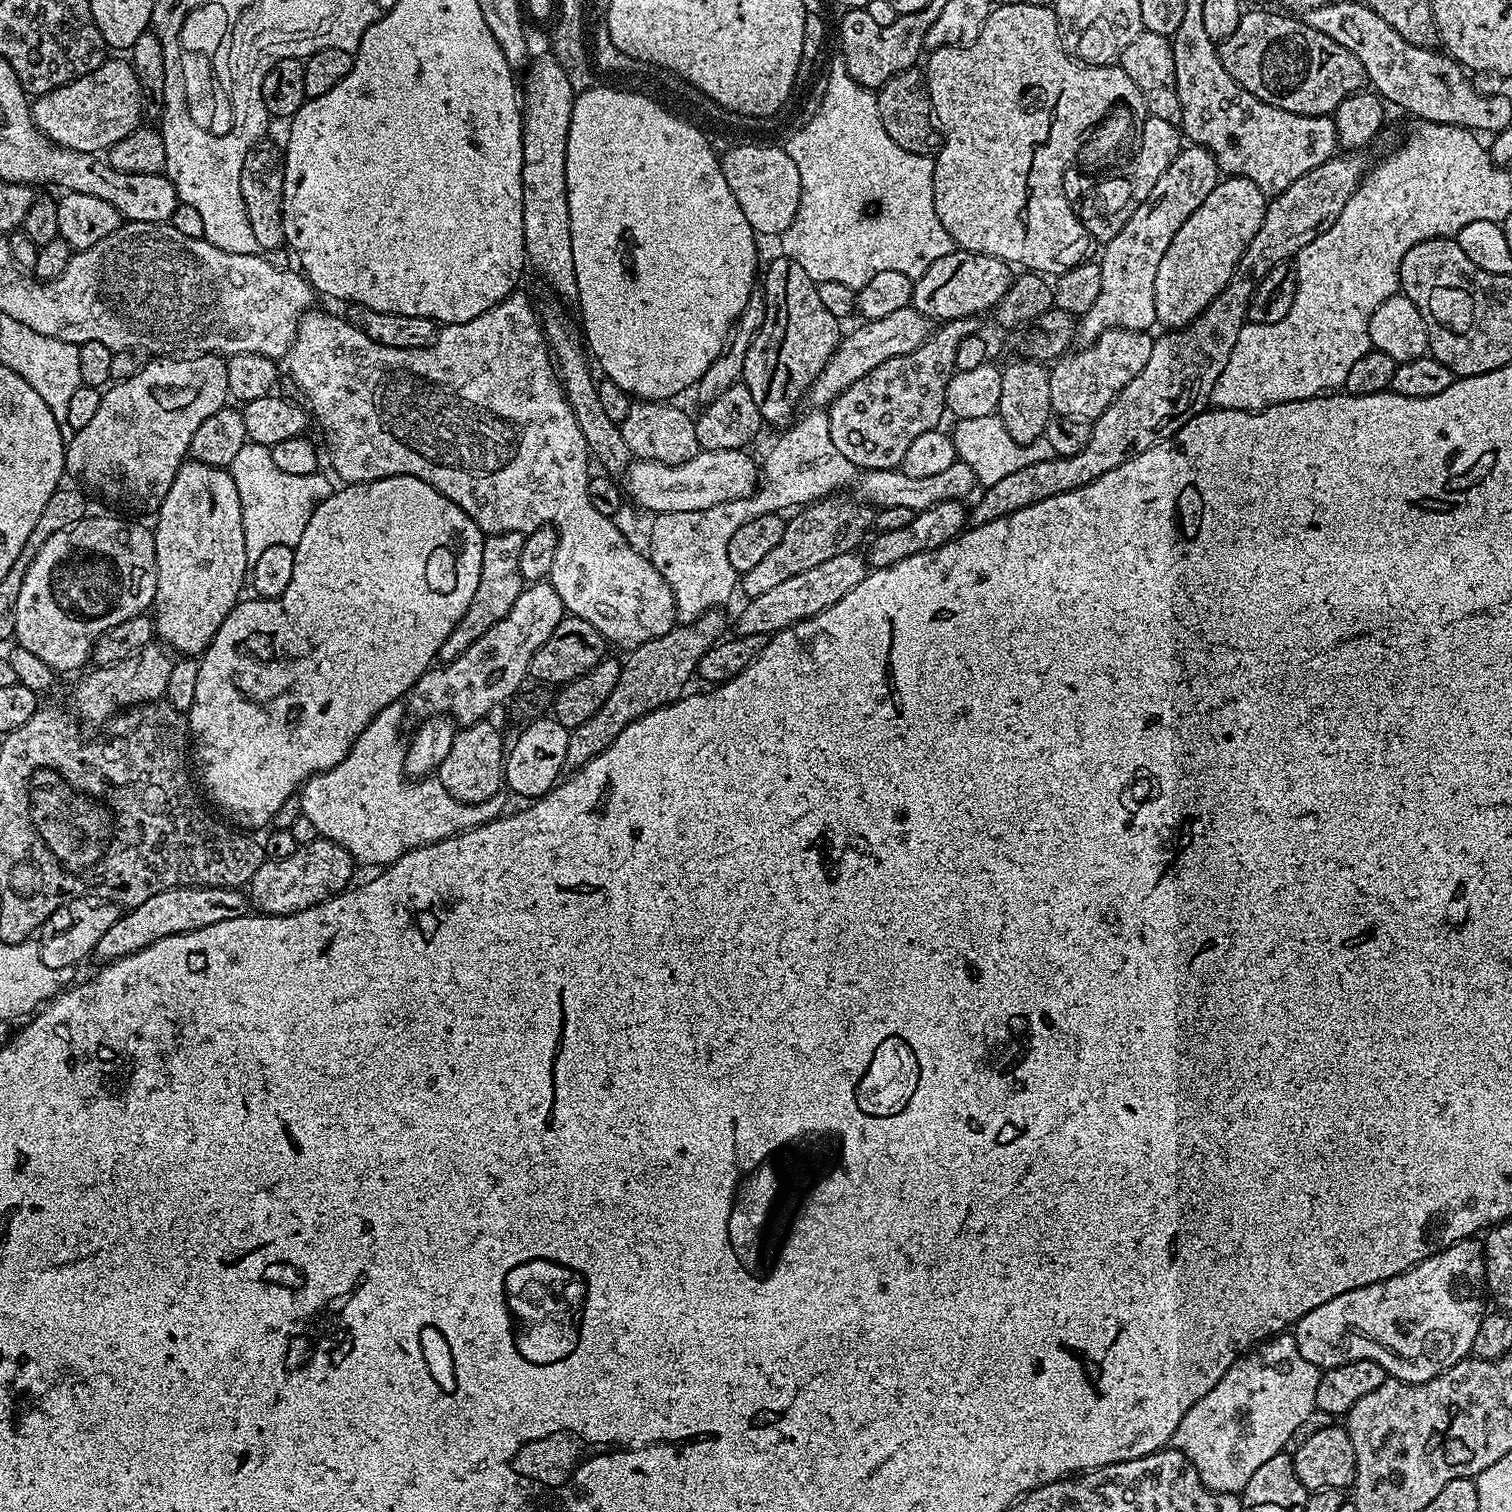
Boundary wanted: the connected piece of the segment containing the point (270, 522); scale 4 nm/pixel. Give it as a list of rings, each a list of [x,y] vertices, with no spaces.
[[[244,444],[234,457],[230,471],[234,486],[238,486],[249,565],[258,562],[258,557],[270,546],[295,548],[302,533],[306,531],[306,522],[310,522],[314,510],[334,491],[334,484],[323,476],[323,471],[299,476],[278,470],[278,466],[274,466],[271,447],[266,444]]]

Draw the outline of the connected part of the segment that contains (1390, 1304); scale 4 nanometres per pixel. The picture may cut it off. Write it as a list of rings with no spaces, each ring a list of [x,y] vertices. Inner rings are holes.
[[[1476,1238],[1459,1240],[1394,1278],[1338,1294],[1338,1298],[1322,1302],[1322,1306],[1310,1310],[1310,1314],[1294,1325],[1296,1345],[1302,1358],[1306,1358],[1306,1362],[1314,1362],[1314,1366],[1321,1370],[1369,1360],[1378,1362],[1391,1379],[1401,1380],[1404,1384],[1421,1384],[1442,1374],[1471,1353],[1474,1334],[1478,1334],[1480,1319],[1486,1315],[1484,1296],[1486,1300],[1481,1241]]]

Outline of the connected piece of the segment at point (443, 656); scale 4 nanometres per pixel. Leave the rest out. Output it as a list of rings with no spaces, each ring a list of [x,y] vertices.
[[[493,532],[485,535],[482,546],[482,574],[478,578],[478,590],[474,590],[470,610],[462,614],[458,626],[450,630],[450,638],[442,642],[438,657],[441,665],[450,663],[470,646],[474,646],[474,642],[478,642],[478,638],[482,638],[482,634],[486,634],[486,630],[490,630],[490,626],[497,624],[510,612],[510,606],[514,606],[518,594],[526,587],[526,581],[518,570],[518,554],[522,554],[524,538],[523,532]]]

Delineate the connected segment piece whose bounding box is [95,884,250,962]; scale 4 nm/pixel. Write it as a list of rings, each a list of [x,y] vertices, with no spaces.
[[[191,884],[162,890],[154,894],[154,898],[146,898],[146,902],[142,902],[137,908],[121,914],[114,922],[114,926],[110,926],[106,934],[102,934],[95,955],[101,956],[101,961],[104,962],[121,960],[122,957],[134,954],[167,936],[190,930],[202,930],[202,926],[214,926],[214,922],[242,918],[249,915],[249,912],[249,897],[240,888],[222,886],[197,888],[195,884]]]

